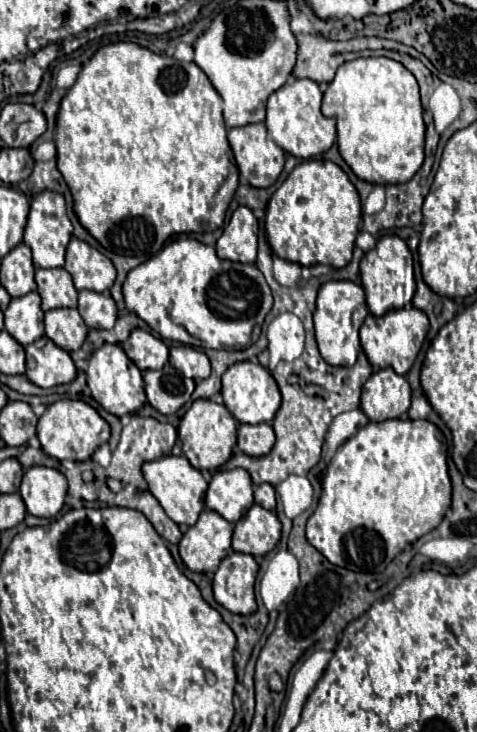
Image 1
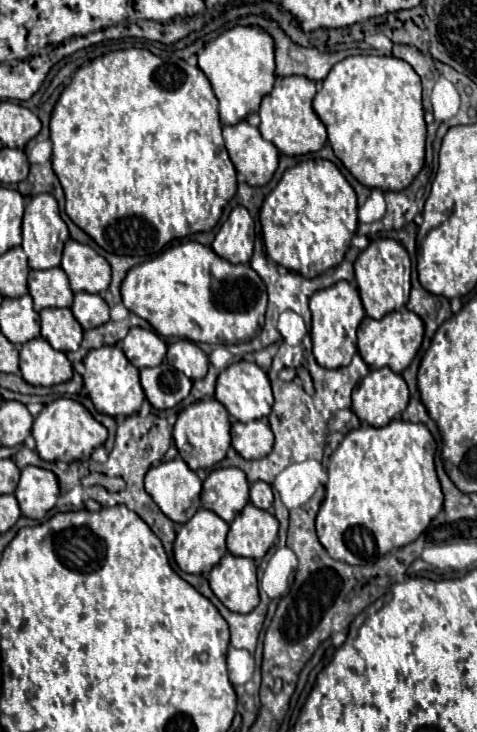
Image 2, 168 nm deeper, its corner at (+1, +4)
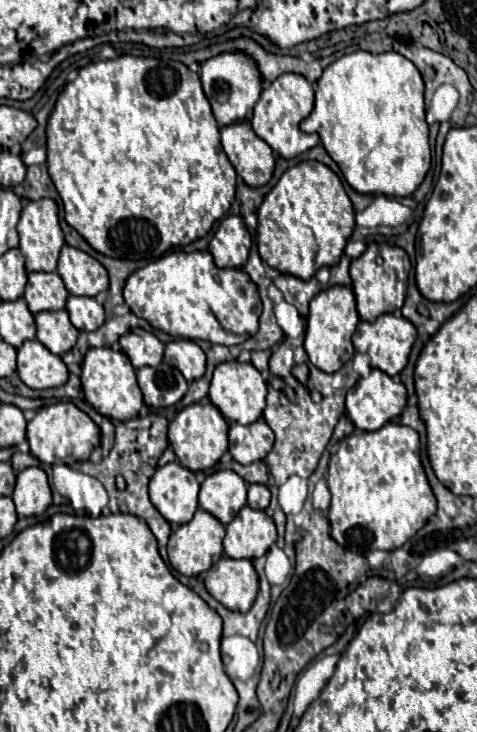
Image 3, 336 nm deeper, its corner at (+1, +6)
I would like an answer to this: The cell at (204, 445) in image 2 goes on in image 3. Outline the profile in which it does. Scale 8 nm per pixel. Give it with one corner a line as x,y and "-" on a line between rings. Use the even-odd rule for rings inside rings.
196,402
178,412
168,426
168,442
178,462
188,470
210,470
228,450
228,422
212,402

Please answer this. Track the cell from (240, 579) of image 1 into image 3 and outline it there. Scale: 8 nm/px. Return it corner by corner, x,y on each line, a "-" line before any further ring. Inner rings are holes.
222,556
204,578
206,590
228,610
248,612
258,594
258,574
250,560

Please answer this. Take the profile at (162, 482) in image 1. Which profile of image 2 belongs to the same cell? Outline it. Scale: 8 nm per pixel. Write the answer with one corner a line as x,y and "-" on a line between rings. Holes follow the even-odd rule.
176,458
148,470
146,492
172,522
184,524
200,508
202,482
182,458

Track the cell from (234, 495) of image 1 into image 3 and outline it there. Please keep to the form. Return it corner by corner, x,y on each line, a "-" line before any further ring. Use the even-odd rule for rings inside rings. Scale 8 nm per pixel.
216,470
200,486
200,506
228,524
246,504
246,482
232,470

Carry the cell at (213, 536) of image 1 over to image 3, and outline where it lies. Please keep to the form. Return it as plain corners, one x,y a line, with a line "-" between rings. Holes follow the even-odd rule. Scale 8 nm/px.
198,510
194,518
182,526
178,526
168,540
168,560
174,570
184,576
198,576
206,572
216,560
222,556
222,540
224,540
224,524
216,520
210,512

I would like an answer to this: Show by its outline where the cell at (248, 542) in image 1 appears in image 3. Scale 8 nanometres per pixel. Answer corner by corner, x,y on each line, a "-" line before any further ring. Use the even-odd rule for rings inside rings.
244,506
226,526
224,554
230,558
256,560
276,542
276,524
264,510

